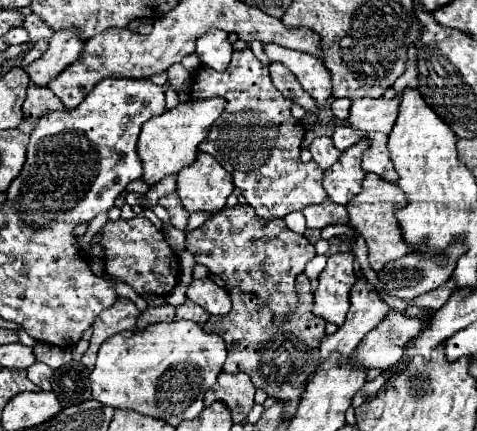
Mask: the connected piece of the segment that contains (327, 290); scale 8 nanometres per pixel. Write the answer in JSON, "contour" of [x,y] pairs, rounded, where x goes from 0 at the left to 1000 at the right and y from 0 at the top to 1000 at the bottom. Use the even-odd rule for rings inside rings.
{"contour":[[[734,582],[692,592],[667,647],[671,657],[658,675],[654,726],[713,759],[734,712],[734,666],[746,652],[742,592]]]}

